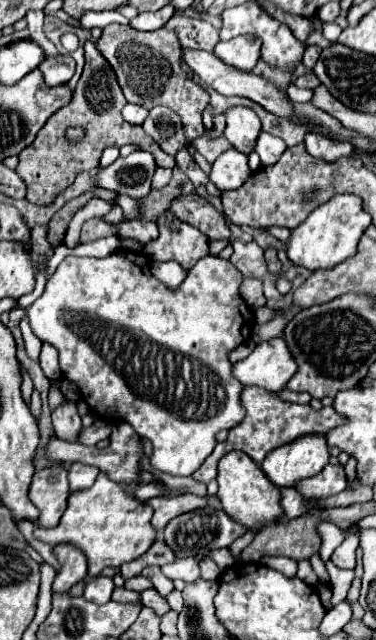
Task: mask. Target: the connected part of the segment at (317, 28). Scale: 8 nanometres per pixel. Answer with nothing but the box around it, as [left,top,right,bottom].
[304,17,332,49]

